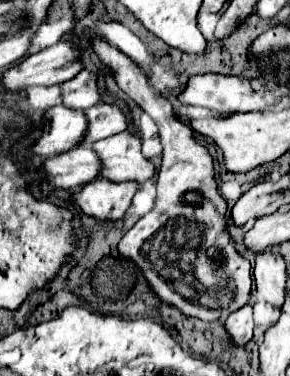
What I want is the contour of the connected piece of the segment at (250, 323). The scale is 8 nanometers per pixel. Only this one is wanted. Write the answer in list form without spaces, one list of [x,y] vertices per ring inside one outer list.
[[[252,302],[242,306],[240,310],[232,312],[226,320],[226,332],[230,340],[238,346],[246,344],[254,336],[254,320],[252,320]]]

